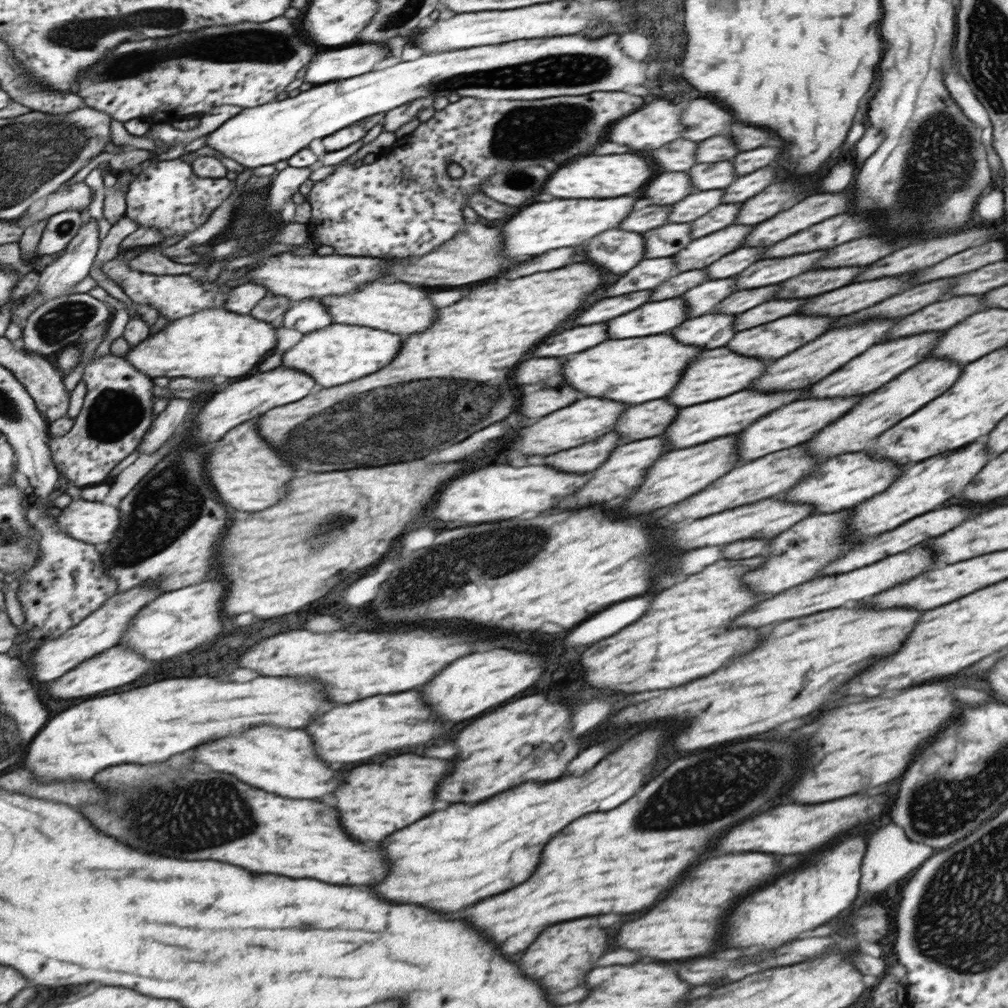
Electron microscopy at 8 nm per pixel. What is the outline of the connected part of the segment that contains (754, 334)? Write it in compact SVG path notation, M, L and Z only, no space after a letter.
M786 316L786 318L780 318L776 322L770 322L770 324L764 324L764 326L758 326L758 328L750 328L746 332L738 332L736 338L732 338L732 344L726 344L726 348L742 354L742 356L754 356L754 358L760 358L760 360L776 360L804 344L808 344L810 340L818 338L820 334L824 334L828 330L828 326L832 324L834 318L822 318L822 316L816 316L816 318L810 318L810 316Z

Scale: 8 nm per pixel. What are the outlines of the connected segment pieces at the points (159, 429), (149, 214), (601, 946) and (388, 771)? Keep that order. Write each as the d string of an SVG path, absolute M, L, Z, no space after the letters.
M174 398L172 404L168 406L168 410L156 420L156 428L152 428L152 432L148 432L148 440L144 440L144 444L142 444L142 452L146 452L146 454L158 452L176 434L176 430L182 426L182 422L190 414L190 410L192 410L192 400Z
M181 159L148 163L131 183L128 200L128 217L136 219L141 227L158 227L164 233L164 242L170 236L198 230L210 216L234 194L237 180L226 178L200 178L194 174L193 163Z
M594 918L572 920L572 924L554 924L552 928L540 932L540 936L536 938L536 944L532 944L532 948L528 948L528 952L522 954L520 972L536 980L544 990L556 990L558 994L548 996L550 1002L554 1004L578 1002L586 996L582 974L594 968L596 960L606 952L606 948L608 948L608 934L598 926Z
M402 754L380 764L364 764L344 774L344 784L336 790L338 808L346 832L356 840L382 840L430 812L434 812L434 790L448 770L446 760Z

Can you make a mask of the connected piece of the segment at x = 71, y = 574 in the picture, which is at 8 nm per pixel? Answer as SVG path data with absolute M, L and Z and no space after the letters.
M42 516L38 528L44 532L41 558L24 575L24 583L16 584L17 593L25 613L23 628L28 631L28 636L43 640L56 639L64 636L118 595L121 592L120 582L106 576L106 570L100 562L100 550L94 544L86 544L60 532L56 520L50 516Z

